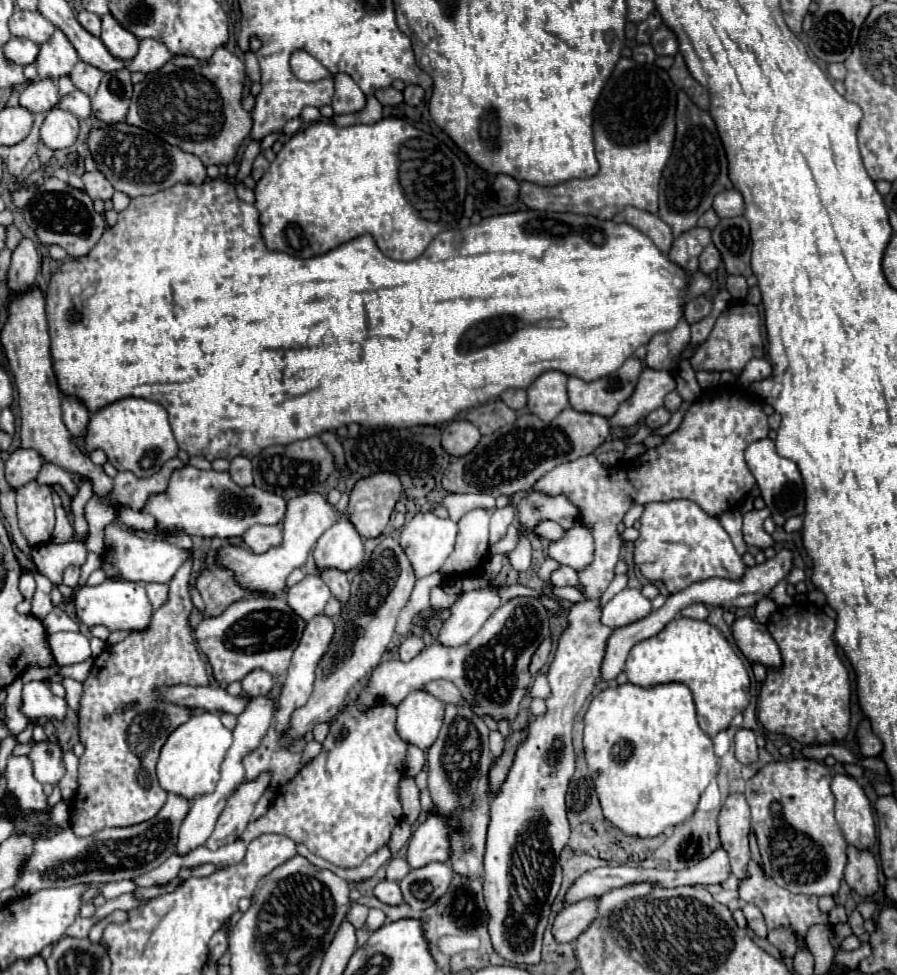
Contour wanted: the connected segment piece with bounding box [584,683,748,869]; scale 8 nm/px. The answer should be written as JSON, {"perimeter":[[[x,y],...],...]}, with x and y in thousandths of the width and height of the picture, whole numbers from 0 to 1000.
{"perimeter":[[[698,701],[698,703],[689,703],[689,705],[680,705],[680,707],[673,707],[673,709],[669,709],[660,719],[658,719],[658,723],[656,723],[656,729],[653,729],[653,733],[651,733],[651,770],[653,770],[653,781],[656,781],[656,789],[658,789],[658,795],[660,795],[660,801],[662,801],[662,807],[664,807],[664,813],[667,813],[667,819],[669,819],[669,826],[671,826],[671,832],[673,832],[673,838],[680,842],[680,844],[685,844],[689,850],[693,850],[696,854],[700,854],[700,856],[709,856],[709,858],[713,858],[718,862],[720,861],[731,861],[731,858],[740,858],[738,861],[738,865],[725,875],[725,877],[718,877],[718,872],[703,872],[703,873],[689,873],[689,883],[678,883],[676,887],[671,887],[671,889],[687,889],[687,887],[702,887],[702,889],[718,889],[718,891],[736,891],[736,889],[731,889],[731,885],[727,885],[727,877],[742,865],[742,861],[745,858],[749,858],[751,856],[751,850],[754,850],[754,846],[756,844],[763,844],[763,842],[767,842],[767,840],[771,840],[774,838],[774,834],[776,832],[796,832],[798,834],[798,840],[796,840],[796,848],[794,848],[794,852],[792,852],[792,856],[796,856],[796,858],[800,858],[800,867],[802,867],[802,857],[800,857],[800,848],[799,848],[799,838],[802,833],[810,819],[813,813],[821,812],[829,812],[828,802],[834,799],[818,799],[818,801],[814,801],[812,803],[812,809],[805,809],[805,805],[800,803],[800,793],[803,793],[803,776],[800,776],[800,772],[796,768],[795,760],[780,748],[780,744],[778,744],[778,739],[776,739],[776,725],[774,725],[774,717],[771,717],[771,711],[769,711],[769,707],[763,703],[763,701],[738,701],[738,703],[731,703],[731,705],[711,705],[711,703],[705,703],[705,701]]]}

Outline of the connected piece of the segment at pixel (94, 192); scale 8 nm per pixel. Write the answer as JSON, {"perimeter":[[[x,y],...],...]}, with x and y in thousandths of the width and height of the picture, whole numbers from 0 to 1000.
{"perimeter":[[[94,175],[91,177],[91,186],[94,186],[94,194],[103,204],[114,204],[120,206],[127,200],[127,192],[120,188],[120,184],[116,184],[116,179],[111,179],[111,175]]]}

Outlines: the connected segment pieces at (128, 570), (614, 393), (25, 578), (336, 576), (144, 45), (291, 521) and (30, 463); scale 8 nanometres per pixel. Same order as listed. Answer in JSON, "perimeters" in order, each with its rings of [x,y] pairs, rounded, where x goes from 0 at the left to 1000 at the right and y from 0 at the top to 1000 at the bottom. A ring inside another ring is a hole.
{"perimeters":[[[[132,538],[118,541],[118,565],[114,569],[114,584],[123,594],[138,594],[138,596],[172,596],[172,598],[187,598],[194,588],[214,573],[214,565],[205,561],[192,559],[187,553],[158,553]]],[[[702,366],[689,381],[685,381],[678,387],[658,393],[647,387],[635,387],[633,389],[635,415],[642,422],[680,428],[687,424],[689,415],[705,405],[716,378],[718,372],[711,366]]],[[[27,588],[27,590],[22,592],[22,608],[25,608],[29,614],[33,614],[33,612],[38,612],[38,606],[40,606],[40,596],[38,596],[38,592]]],[[[361,584],[357,586],[357,592],[361,594],[361,598],[368,602],[370,610],[375,610],[381,618],[388,616],[388,606],[390,606],[390,598],[386,594],[384,586],[375,586],[375,584]]],[[[158,40],[152,58],[145,61],[140,69],[143,73],[167,75],[167,73],[176,73],[183,65],[187,65],[187,61],[192,61],[192,54],[183,48],[183,44],[174,40]]],[[[341,506],[330,512],[323,512],[319,532],[317,532],[317,555],[312,561],[305,561],[294,569],[285,569],[281,565],[270,563],[270,561],[254,559],[245,565],[245,579],[252,584],[259,584],[263,588],[263,596],[270,598],[274,604],[292,606],[294,610],[308,610],[317,604],[319,592],[330,582],[337,582],[341,577],[341,571],[343,571],[343,567],[350,559],[350,553],[352,553],[352,545],[355,543],[357,543],[357,547],[363,545],[370,536],[368,532],[377,532],[377,528],[370,524],[370,520],[366,518],[366,514],[359,508]]],[[[18,461],[16,465],[11,465],[7,473],[7,493],[11,495],[13,502],[20,502],[40,491],[47,475],[49,473],[40,463]]]]}

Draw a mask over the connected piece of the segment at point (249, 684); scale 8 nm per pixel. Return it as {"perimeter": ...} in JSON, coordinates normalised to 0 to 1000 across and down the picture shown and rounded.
{"perimeter":[[[285,686],[285,688],[279,688],[272,696],[270,696],[270,707],[279,713],[279,715],[288,715],[288,713],[294,713],[303,707],[305,703],[305,694],[299,692],[299,688],[292,688],[292,686]]]}

